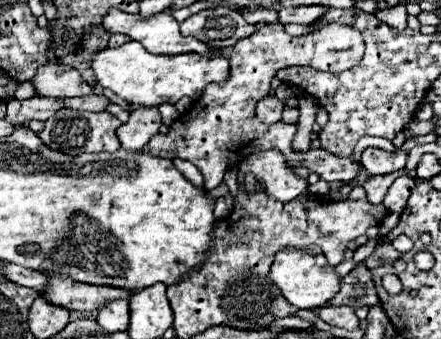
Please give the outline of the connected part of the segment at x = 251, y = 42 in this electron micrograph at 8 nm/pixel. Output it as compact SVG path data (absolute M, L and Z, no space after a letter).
M265 24L255 34L239 40L235 48L229 48L231 78L223 84L209 84L199 100L193 102L191 110L181 114L167 134L155 134L151 142L141 152L159 158L183 158L193 162L205 178L205 190L213 190L223 182L229 168L239 164L239 160L261 148L277 148L285 156L287 166L305 166L309 172L319 174L325 182L349 182L359 172L359 162L353 158L331 156L323 148L311 148L307 152L293 150L293 138L297 134L297 124L261 124L253 114L253 92L261 92L261 82L271 82L277 70L285 66L311 66L323 72L349 70L363 58L363 38L351 26L327 24L305 36L285 34L281 24Z

